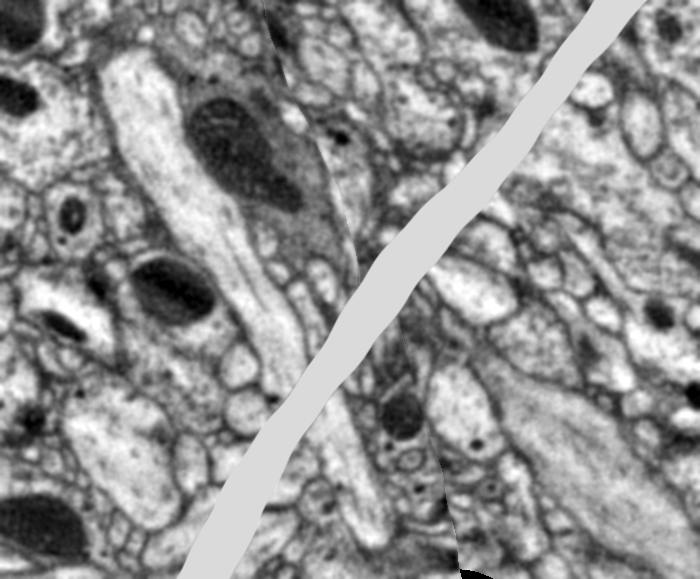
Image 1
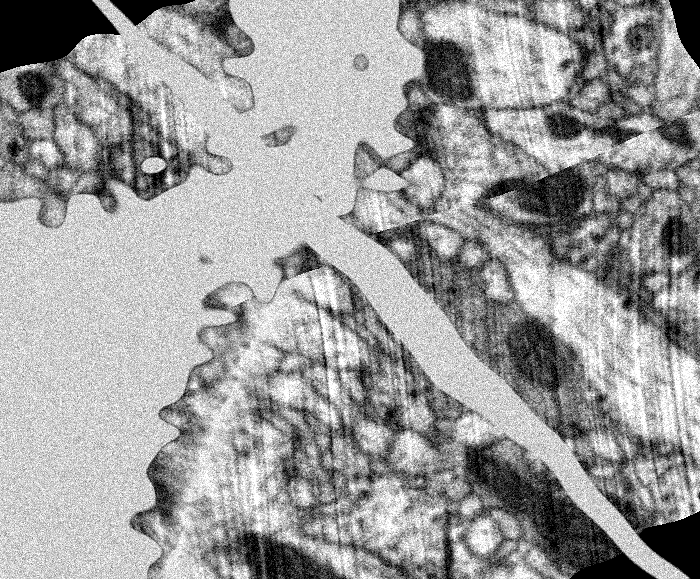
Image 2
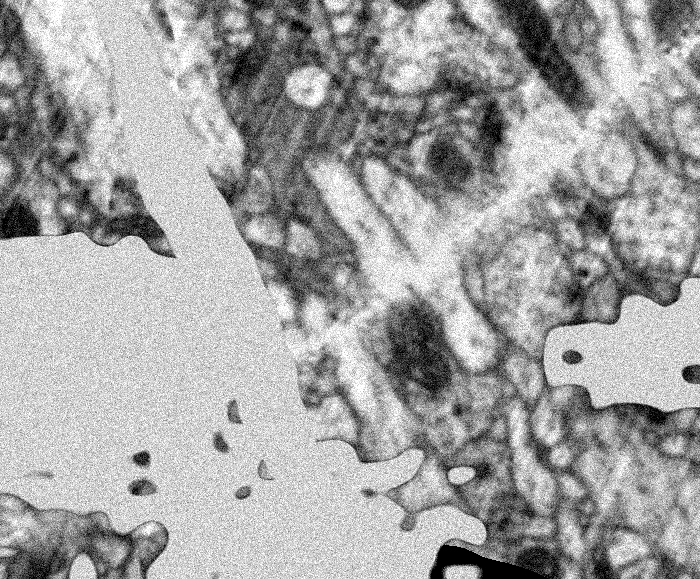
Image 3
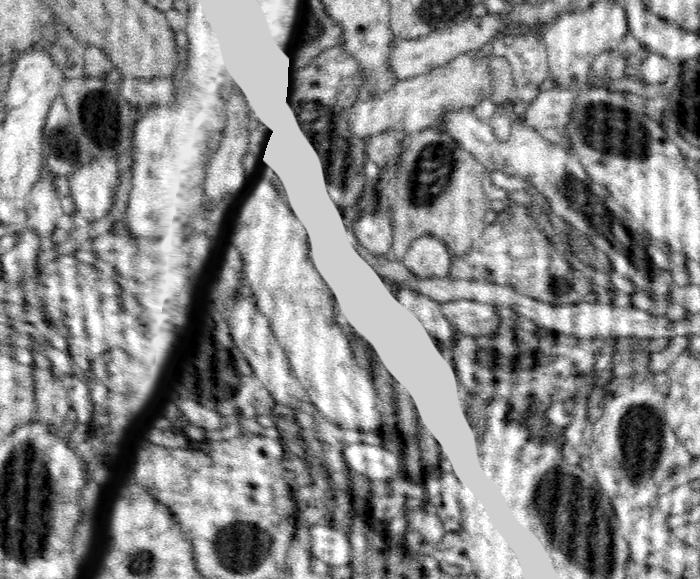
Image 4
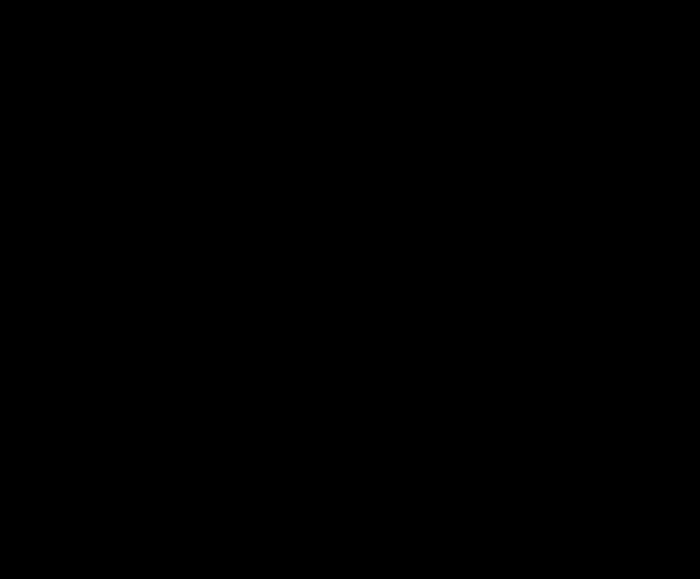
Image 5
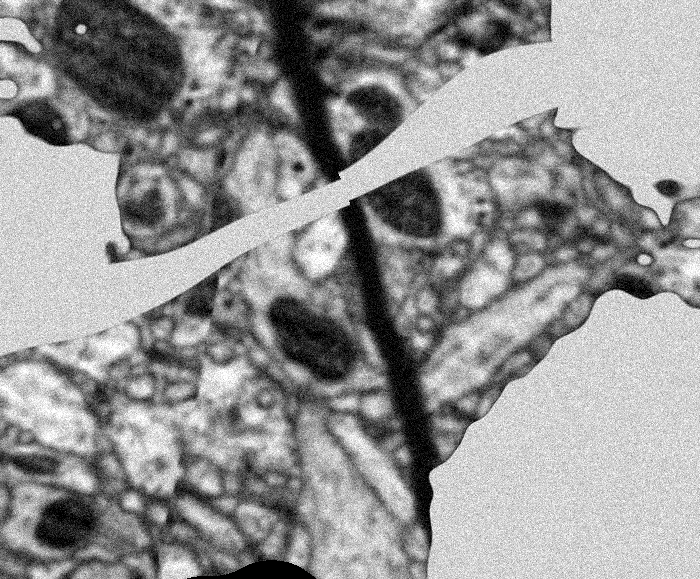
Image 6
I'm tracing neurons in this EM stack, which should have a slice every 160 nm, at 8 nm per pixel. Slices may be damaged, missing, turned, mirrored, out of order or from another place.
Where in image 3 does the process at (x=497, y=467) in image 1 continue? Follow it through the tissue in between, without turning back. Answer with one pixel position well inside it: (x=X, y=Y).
(x=548, y=421)

